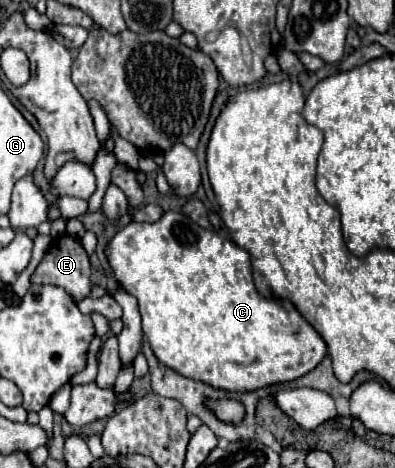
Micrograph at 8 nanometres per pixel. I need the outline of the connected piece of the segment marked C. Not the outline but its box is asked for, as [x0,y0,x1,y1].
[105,210,327,392]

